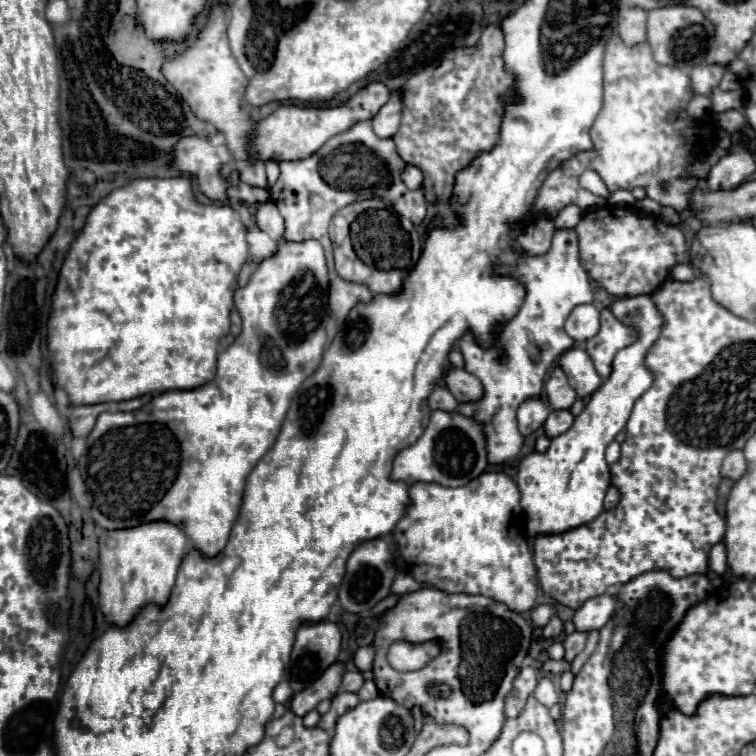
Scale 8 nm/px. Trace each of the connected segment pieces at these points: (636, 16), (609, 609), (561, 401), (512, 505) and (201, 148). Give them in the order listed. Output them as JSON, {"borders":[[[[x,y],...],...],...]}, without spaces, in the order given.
{"borders":[[[[620,8],[618,12],[618,36],[626,46],[636,46],[646,42],[646,10],[640,8]]],[[[600,594],[600,596],[594,596],[592,600],[586,600],[582,608],[578,608],[574,614],[576,630],[580,632],[600,630],[612,618],[616,604],[618,604],[618,598],[614,594]]],[[[554,368],[548,382],[546,382],[546,394],[548,394],[548,402],[554,410],[568,410],[572,406],[572,402],[576,400],[576,392],[570,388],[566,374],[562,368]]],[[[484,472],[460,488],[418,482],[410,486],[410,498],[412,504],[408,506],[406,516],[396,524],[394,540],[400,556],[410,568],[410,574],[418,582],[428,582],[444,592],[482,594],[506,604],[514,612],[528,612],[534,608],[538,594],[538,572],[530,556],[530,546],[522,536],[524,530],[518,524],[520,492],[510,476],[502,472]]],[[[188,136],[176,144],[176,170],[196,176],[210,200],[224,202],[230,174],[234,172],[234,158],[224,144],[214,146],[208,138]]]]}

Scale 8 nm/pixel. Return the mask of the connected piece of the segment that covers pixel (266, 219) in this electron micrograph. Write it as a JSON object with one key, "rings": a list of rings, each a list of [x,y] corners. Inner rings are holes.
{"rings":[[[266,202],[258,208],[256,212],[256,224],[266,232],[270,234],[274,240],[282,238],[284,236],[284,218],[280,216],[278,208],[274,202]]]}

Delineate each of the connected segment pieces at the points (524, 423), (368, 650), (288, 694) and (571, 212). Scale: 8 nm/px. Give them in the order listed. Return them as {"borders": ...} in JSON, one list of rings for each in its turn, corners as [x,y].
{"borders":[[[[528,398],[528,400],[524,400],[520,404],[520,408],[518,408],[518,430],[522,434],[538,430],[544,424],[548,412],[550,410],[548,410],[546,402],[542,402],[540,398]]],[[[362,646],[356,650],[354,654],[354,664],[360,672],[366,672],[366,670],[372,670],[372,664],[374,664],[374,648],[372,646]]],[[[280,682],[280,684],[276,686],[276,690],[274,690],[274,700],[280,702],[280,704],[288,704],[290,698],[292,698],[292,688],[290,688],[290,684],[288,684],[288,682]]],[[[574,204],[566,206],[554,220],[556,220],[556,228],[575,228],[582,218],[582,210]]]]}

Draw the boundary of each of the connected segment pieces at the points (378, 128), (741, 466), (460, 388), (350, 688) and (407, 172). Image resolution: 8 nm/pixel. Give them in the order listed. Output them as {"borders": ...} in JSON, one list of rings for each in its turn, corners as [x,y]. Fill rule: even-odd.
{"borders":[[[[392,90],[390,100],[380,108],[380,112],[372,118],[374,132],[380,138],[390,138],[396,134],[402,118],[402,94],[400,90]]],[[[732,450],[722,462],[722,476],[736,482],[744,476],[744,472],[746,472],[746,458],[742,450]]],[[[450,368],[444,382],[446,382],[446,388],[456,396],[458,402],[478,402],[484,396],[484,388],[480,380],[466,370]]],[[[358,670],[346,672],[344,680],[342,680],[342,690],[346,690],[346,692],[358,692],[362,684],[364,684],[364,678],[362,678],[362,674]]],[[[406,166],[402,172],[402,180],[408,188],[420,188],[422,186],[422,172],[416,166]]]]}

